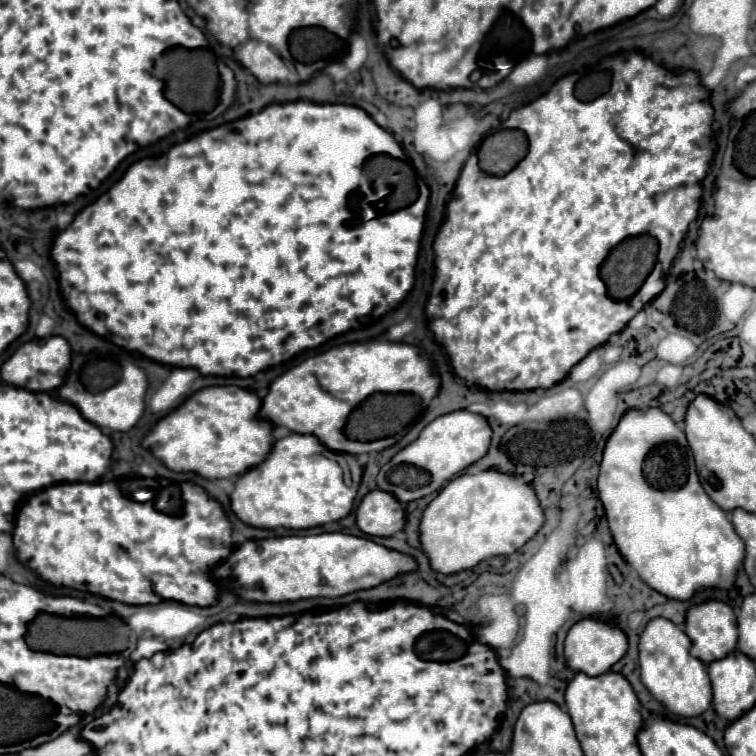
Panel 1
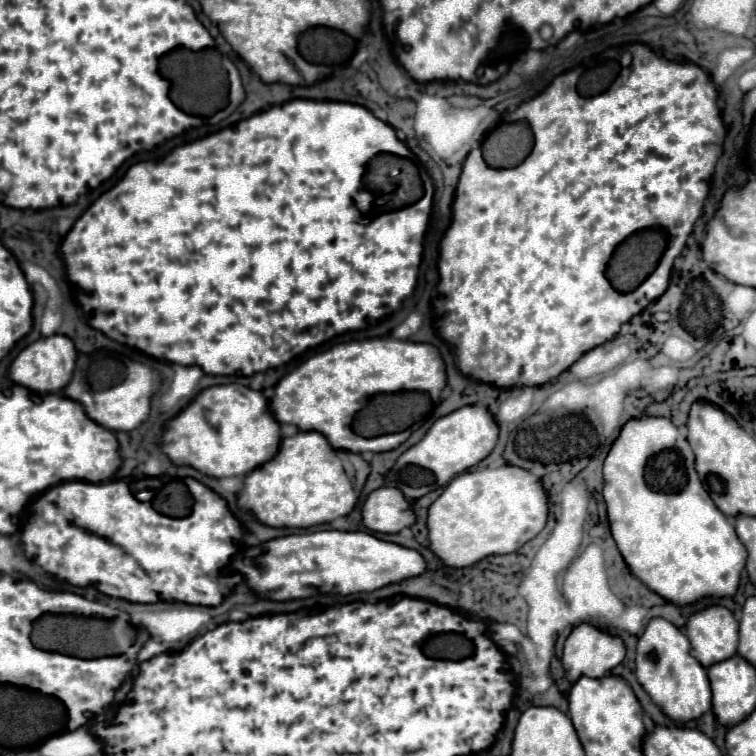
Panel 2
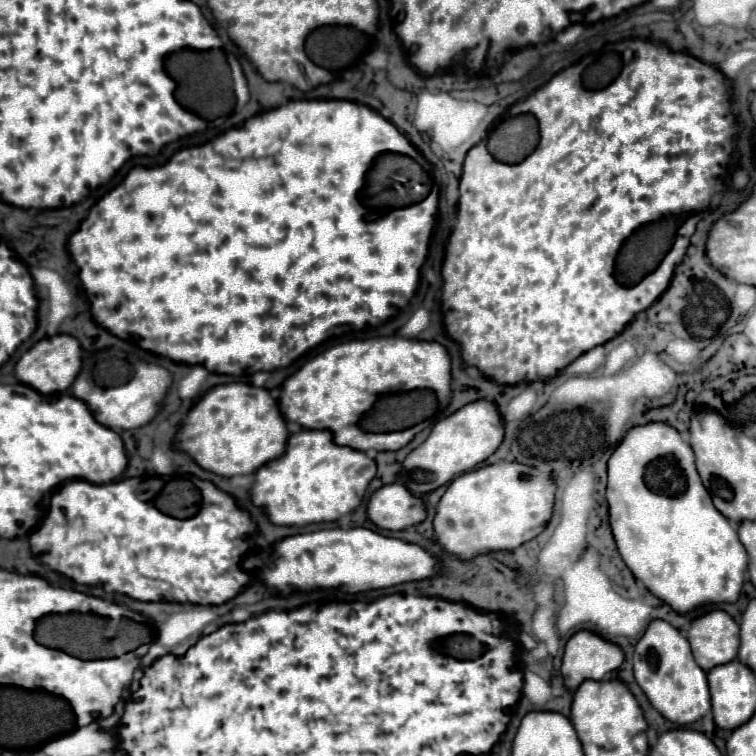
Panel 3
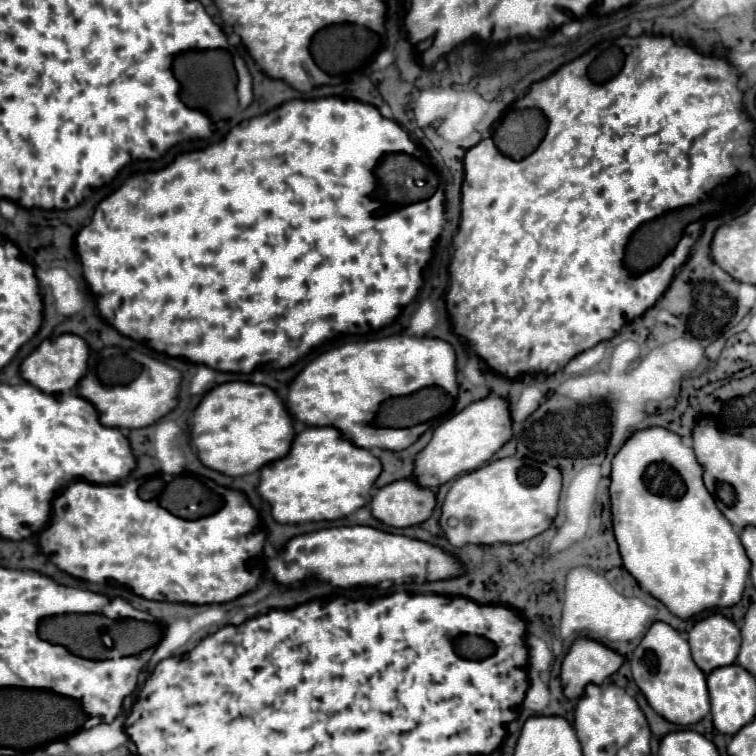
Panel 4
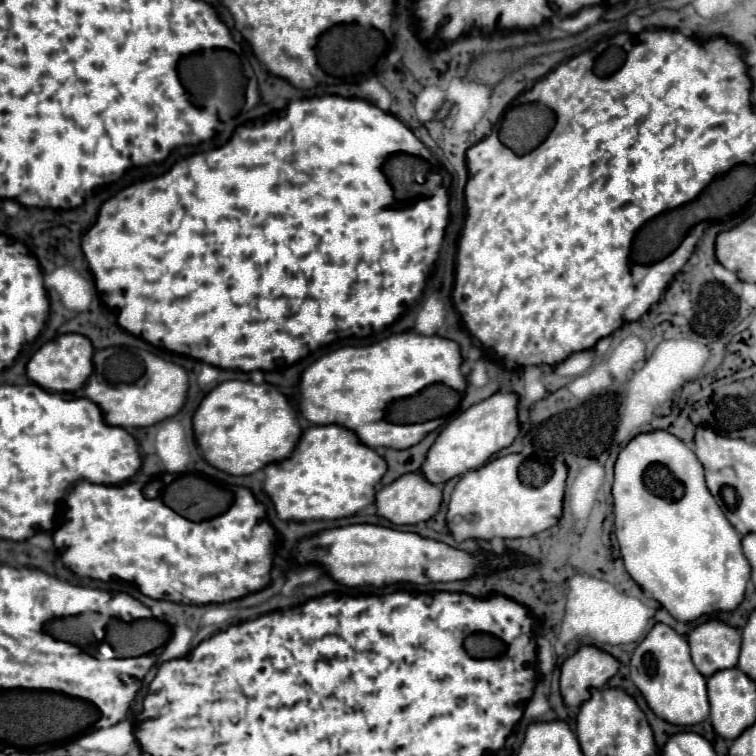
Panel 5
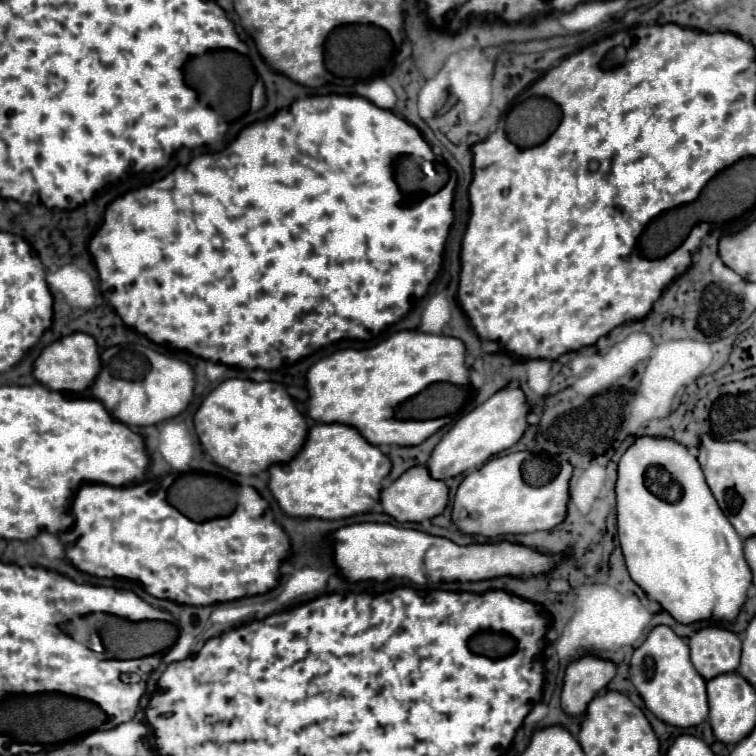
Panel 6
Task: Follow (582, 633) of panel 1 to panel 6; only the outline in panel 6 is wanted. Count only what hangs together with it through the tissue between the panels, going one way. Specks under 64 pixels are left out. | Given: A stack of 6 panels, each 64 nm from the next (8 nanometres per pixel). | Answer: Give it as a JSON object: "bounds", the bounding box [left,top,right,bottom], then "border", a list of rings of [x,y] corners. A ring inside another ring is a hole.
{"bounds":[562,656,616,716],"border":[[[584,656],[572,662],[564,676],[562,710],[568,716],[584,716],[590,700],[608,686],[614,674],[616,666],[602,658]]]}

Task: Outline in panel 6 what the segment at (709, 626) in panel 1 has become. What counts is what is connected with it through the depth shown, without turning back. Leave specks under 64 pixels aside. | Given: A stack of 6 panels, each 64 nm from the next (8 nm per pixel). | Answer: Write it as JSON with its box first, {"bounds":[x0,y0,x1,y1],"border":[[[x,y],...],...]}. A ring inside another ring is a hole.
{"bounds":[682,628,740,680],"border":[[[704,628],[692,637],[682,638],[690,650],[690,662],[704,680],[736,672],[740,664],[740,638],[720,628]]]}

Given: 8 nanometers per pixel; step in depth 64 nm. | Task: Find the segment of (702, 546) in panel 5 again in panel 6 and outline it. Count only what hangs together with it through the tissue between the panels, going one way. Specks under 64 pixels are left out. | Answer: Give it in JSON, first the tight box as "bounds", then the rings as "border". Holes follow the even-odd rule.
{"bounds":[618,438,752,624],"border":[[[638,438],[618,464],[618,538],[632,580],[680,624],[702,620],[734,622],[746,602],[752,572],[744,560],[744,540],[732,528],[708,484],[696,456],[668,438]]]}

